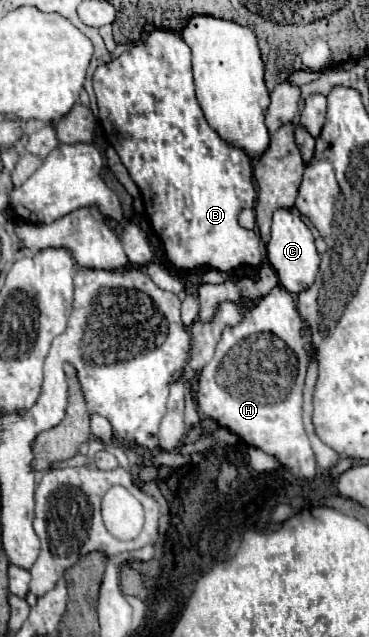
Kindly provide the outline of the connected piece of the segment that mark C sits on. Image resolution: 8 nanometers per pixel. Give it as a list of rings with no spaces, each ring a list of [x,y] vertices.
[[[278,208],[274,212],[272,236],[266,244],[266,250],[268,250],[268,260],[280,278],[280,284],[288,292],[300,294],[302,290],[306,290],[314,282],[316,272],[318,272],[318,264],[320,264],[320,256],[314,246],[314,236],[312,236],[310,228],[304,224],[304,220],[300,218],[300,212],[294,212],[288,208]]]

